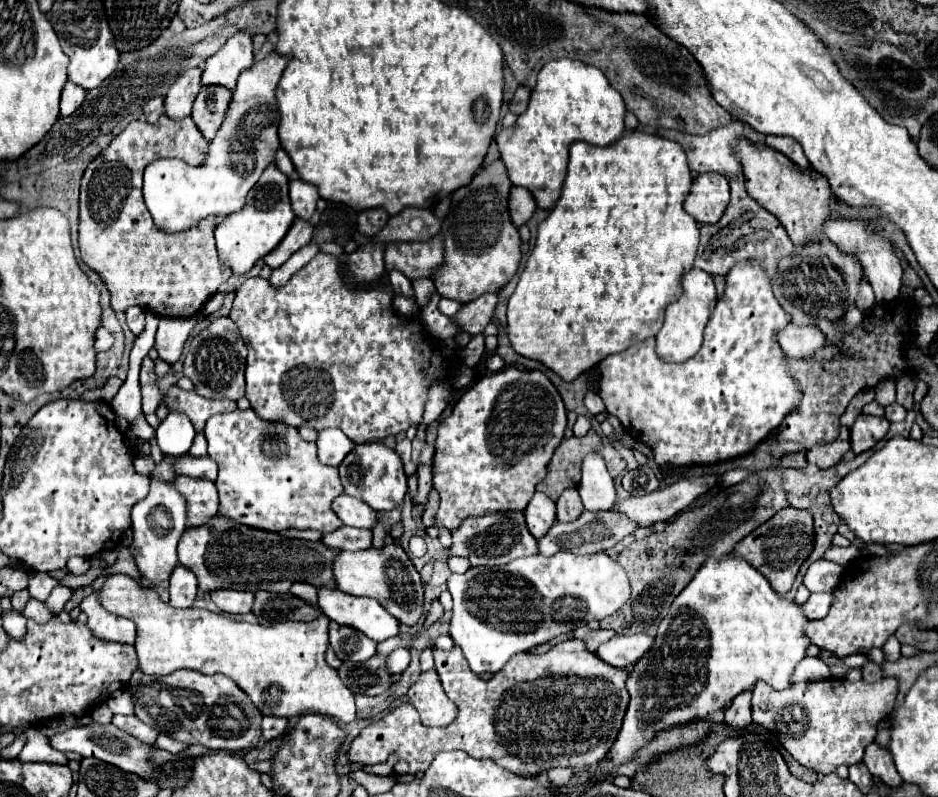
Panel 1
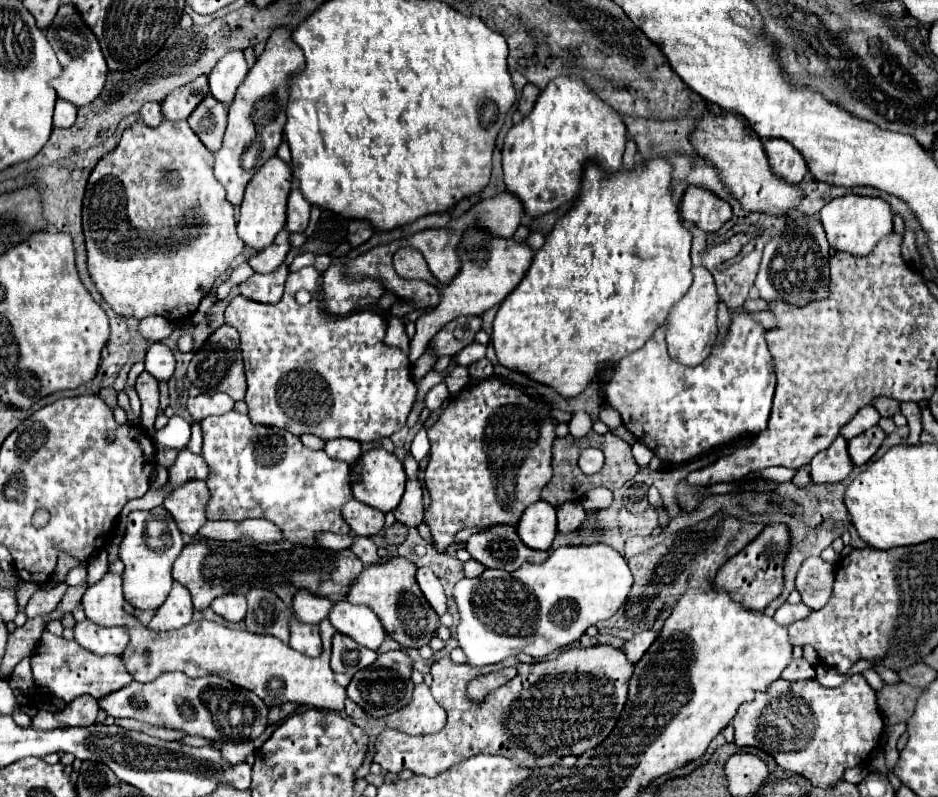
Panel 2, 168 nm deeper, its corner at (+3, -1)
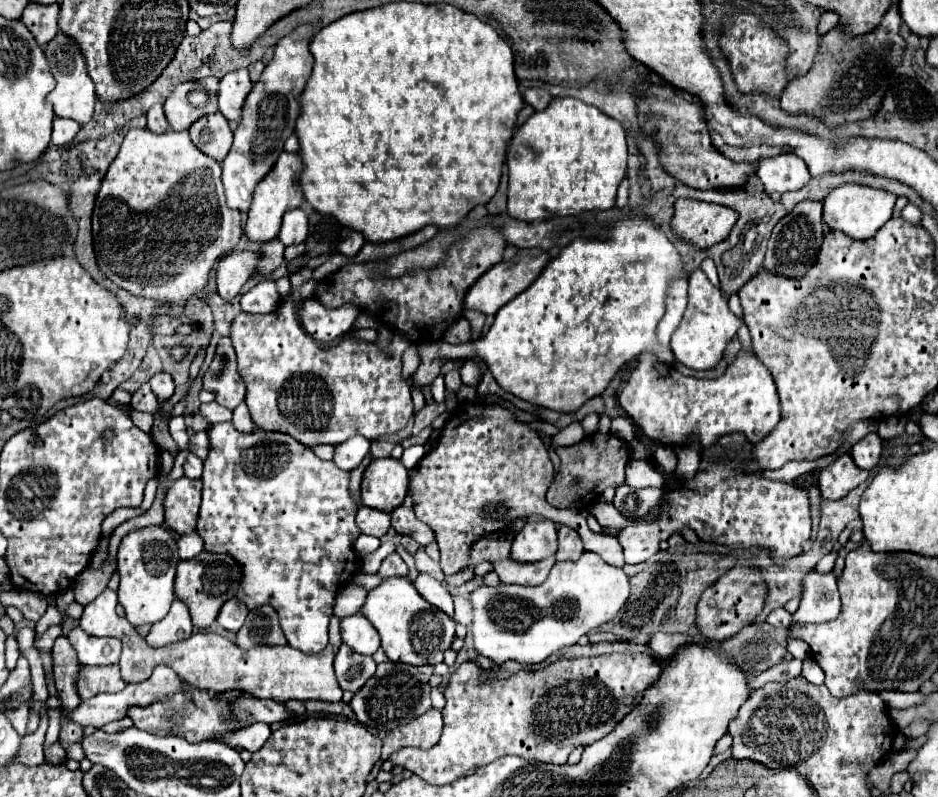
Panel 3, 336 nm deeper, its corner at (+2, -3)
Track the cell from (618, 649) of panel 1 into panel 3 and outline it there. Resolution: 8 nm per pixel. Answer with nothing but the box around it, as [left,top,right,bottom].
[647,632,691,658]

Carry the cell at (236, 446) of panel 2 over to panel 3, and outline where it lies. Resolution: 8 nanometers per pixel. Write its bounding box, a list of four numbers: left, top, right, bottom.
[197,422,361,654]

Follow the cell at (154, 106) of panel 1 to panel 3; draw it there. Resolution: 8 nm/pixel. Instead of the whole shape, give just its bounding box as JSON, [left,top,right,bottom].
[147,104,169,132]

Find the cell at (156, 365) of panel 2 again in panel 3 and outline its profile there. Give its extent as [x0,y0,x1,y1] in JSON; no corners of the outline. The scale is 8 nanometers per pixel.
[149,372,175,402]

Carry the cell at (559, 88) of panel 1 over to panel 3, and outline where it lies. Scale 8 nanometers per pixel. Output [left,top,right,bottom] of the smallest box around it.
[507,98,627,222]

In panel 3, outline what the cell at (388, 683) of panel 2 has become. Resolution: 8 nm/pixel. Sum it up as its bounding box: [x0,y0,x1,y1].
[351,662,433,730]

